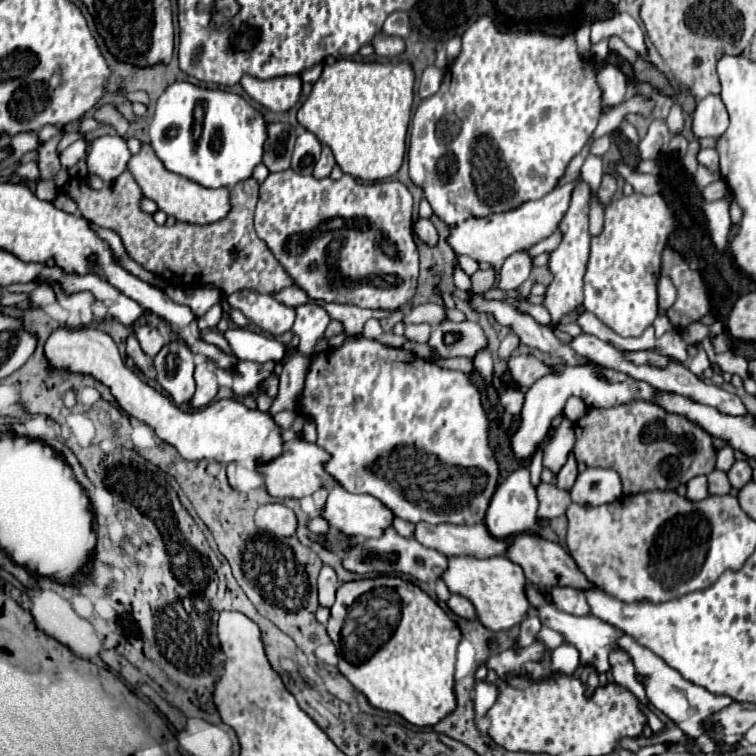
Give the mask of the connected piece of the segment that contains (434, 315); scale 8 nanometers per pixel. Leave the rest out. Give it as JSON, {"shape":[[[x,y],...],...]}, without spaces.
{"shape":[[[416,304],[412,306],[406,316],[404,316],[404,324],[430,324],[430,326],[438,326],[442,324],[446,318],[446,308],[444,306],[438,306],[438,304]]]}

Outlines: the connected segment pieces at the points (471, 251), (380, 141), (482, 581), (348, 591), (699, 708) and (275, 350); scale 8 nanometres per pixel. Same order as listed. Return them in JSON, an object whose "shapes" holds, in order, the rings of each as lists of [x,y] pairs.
{"shapes":[[[[580,174],[572,180],[566,182],[562,186],[558,186],[554,192],[550,192],[548,196],[544,196],[542,200],[532,200],[522,204],[516,210],[510,212],[502,212],[502,214],[494,214],[488,220],[478,220],[478,218],[468,218],[466,222],[458,224],[456,228],[450,228],[450,246],[456,250],[456,254],[466,254],[478,262],[486,262],[490,264],[496,271],[496,281],[493,288],[498,287],[500,266],[504,262],[504,258],[512,256],[514,252],[520,250],[530,250],[534,244],[546,240],[548,236],[552,236],[558,230],[558,224],[562,222],[568,206],[570,206],[570,198],[572,198],[572,190],[582,182]]],[[[351,58],[326,64],[308,100],[298,110],[298,124],[330,146],[344,174],[376,182],[398,172],[404,160],[404,140],[412,116],[414,72],[408,62],[380,64]]],[[[450,556],[448,570],[444,572],[442,580],[446,582],[452,594],[460,594],[474,604],[478,612],[478,620],[490,632],[512,630],[528,614],[530,602],[524,594],[524,586],[528,584],[528,580],[522,568],[506,556],[496,556],[496,558],[486,558],[486,560],[472,558],[472,556]]],[[[378,576],[352,580],[338,588],[326,624],[328,636],[338,648],[338,668],[354,688],[366,694],[368,702],[380,710],[400,714],[414,726],[434,726],[456,708],[454,664],[456,646],[462,640],[454,620],[416,584],[398,576]]],[[[622,636],[618,642],[620,642],[620,646],[624,646],[626,652],[632,656],[636,674],[640,674],[640,678],[644,678],[642,686],[644,686],[646,696],[648,696],[648,700],[652,702],[652,706],[654,706],[656,710],[664,712],[664,714],[666,714],[670,720],[674,720],[676,724],[682,724],[681,730],[683,732],[691,736],[697,736],[700,733],[698,723],[732,704],[732,698],[724,696],[724,694],[712,694],[712,692],[704,690],[702,686],[696,686],[696,684],[684,680],[680,672],[672,670],[662,658],[658,658],[658,656],[656,656],[654,652],[650,652],[648,648],[642,648],[632,636]]],[[[244,328],[226,330],[224,338],[228,340],[230,350],[240,358],[246,358],[248,362],[258,362],[258,364],[280,362],[288,352],[282,342]]]]}

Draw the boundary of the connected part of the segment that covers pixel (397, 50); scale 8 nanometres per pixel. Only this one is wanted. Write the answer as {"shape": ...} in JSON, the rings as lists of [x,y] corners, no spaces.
{"shape":[[[378,34],[378,36],[372,40],[372,44],[374,44],[374,48],[376,48],[376,54],[386,56],[386,58],[400,56],[400,54],[406,50],[406,44],[404,44],[402,38],[384,36],[384,34]]]}

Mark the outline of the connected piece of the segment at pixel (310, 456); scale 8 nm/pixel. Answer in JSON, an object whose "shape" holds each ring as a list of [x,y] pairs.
{"shape":[[[290,438],[284,444],[284,454],[264,466],[258,468],[258,474],[262,476],[266,490],[270,492],[270,496],[274,498],[304,498],[304,496],[312,496],[316,490],[338,484],[326,470],[324,470],[324,462],[328,462],[328,452],[322,450],[318,444],[310,444],[306,440],[298,440],[298,438]]]}

